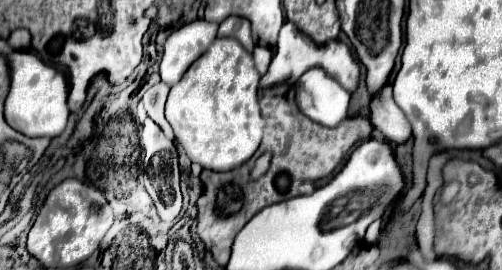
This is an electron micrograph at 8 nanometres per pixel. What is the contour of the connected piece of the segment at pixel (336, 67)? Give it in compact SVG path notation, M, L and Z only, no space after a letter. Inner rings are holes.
M286 21L280 29L276 55L272 57L272 63L266 71L266 75L260 79L260 87L272 87L278 83L296 83L300 79L300 75L304 71L308 71L310 67L322 67L328 75L338 79L340 85L344 89L348 89L350 93L354 93L358 87L358 63L348 53L348 45L344 45L342 41L328 41L326 45L316 45L308 35L300 33L296 29L296 25L290 21Z

